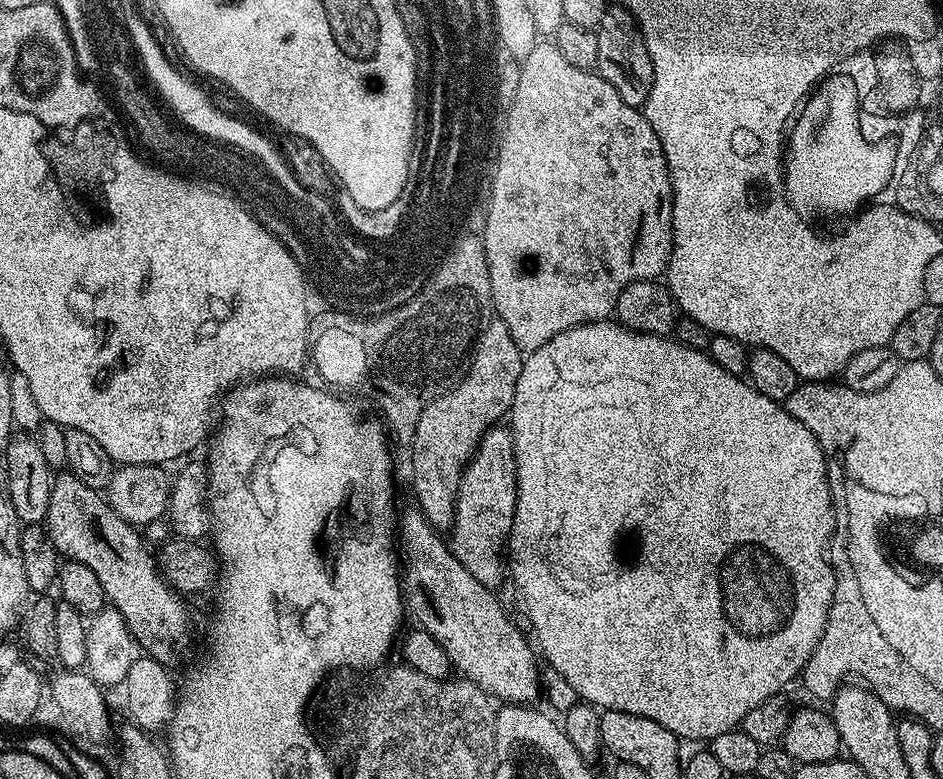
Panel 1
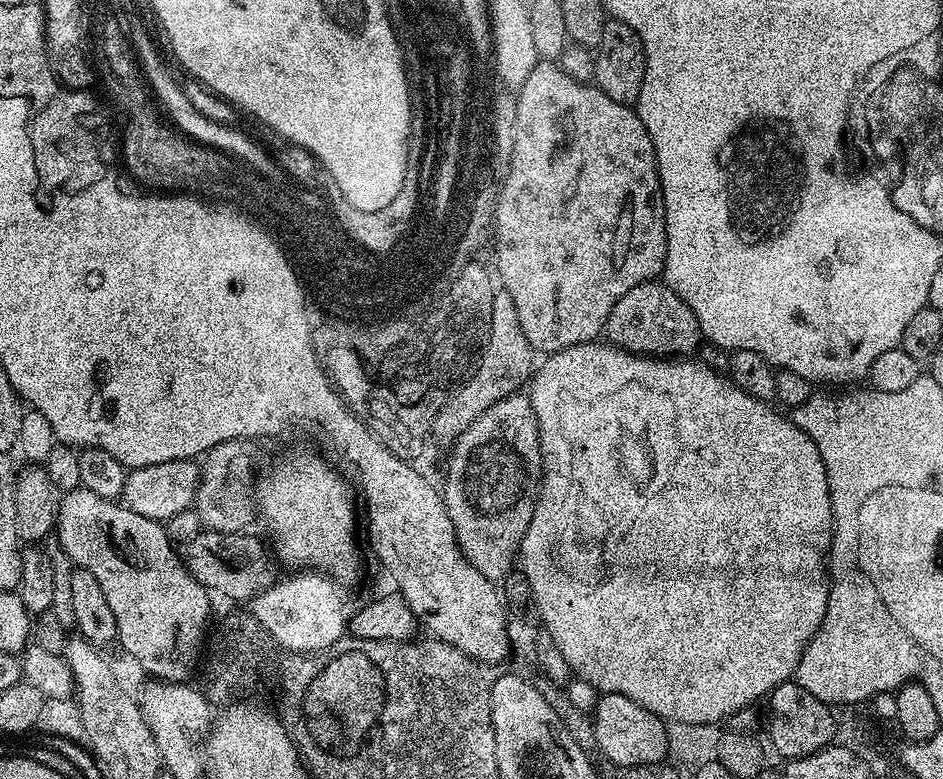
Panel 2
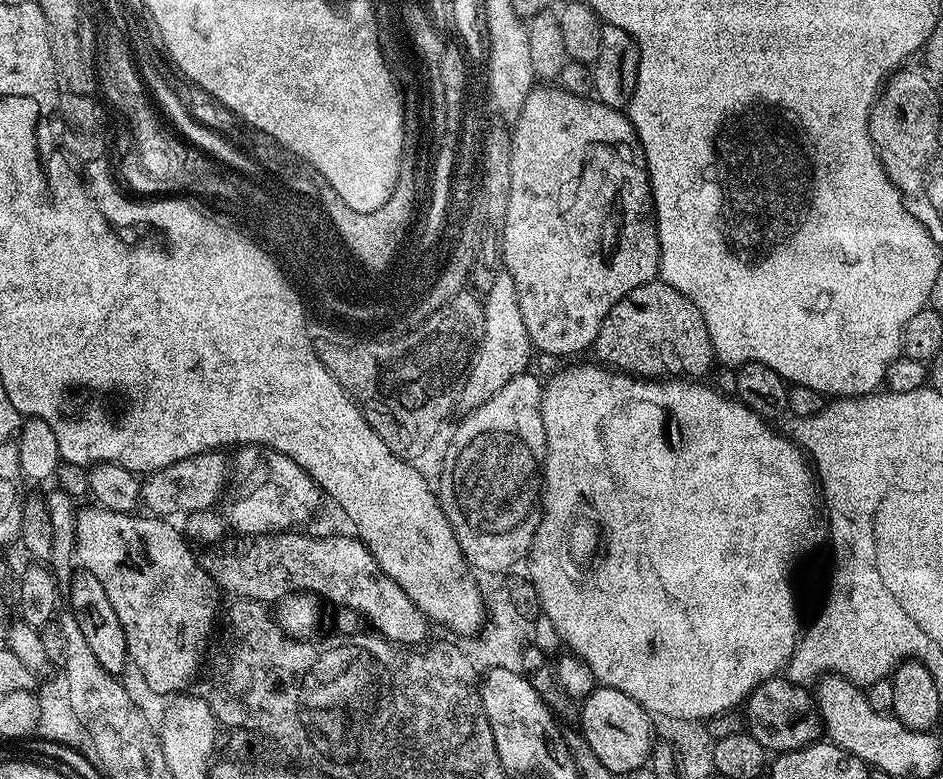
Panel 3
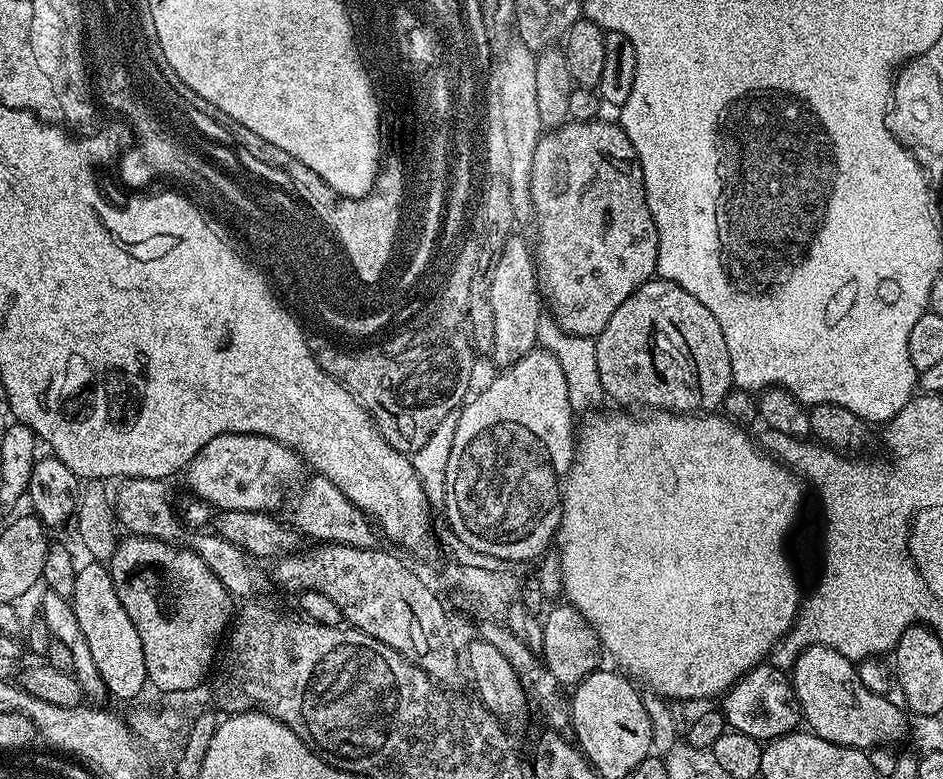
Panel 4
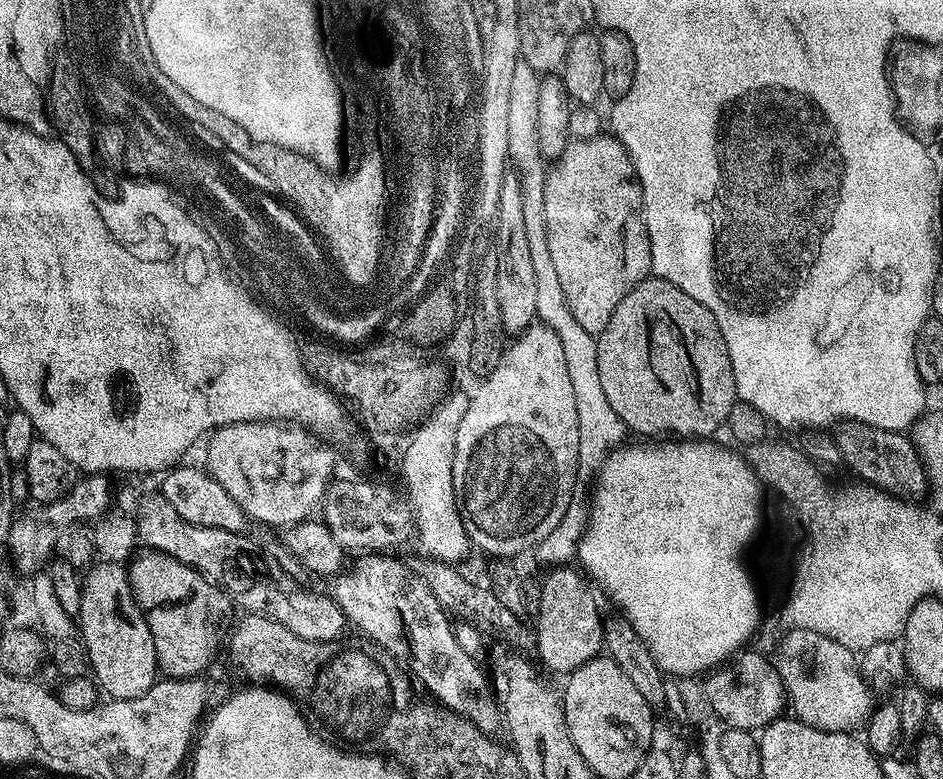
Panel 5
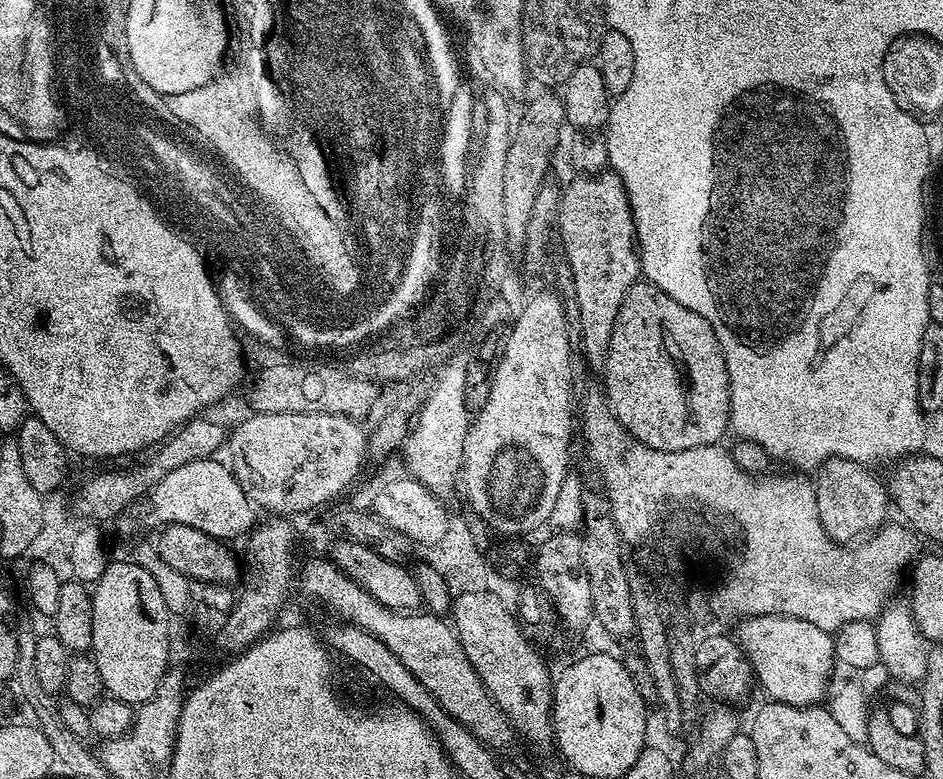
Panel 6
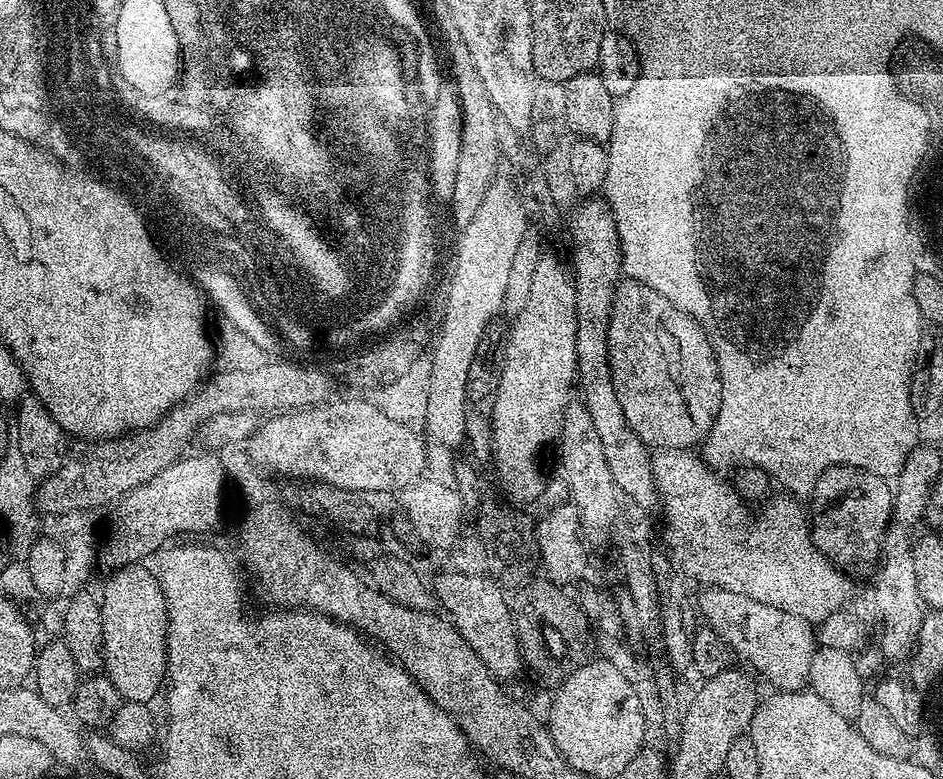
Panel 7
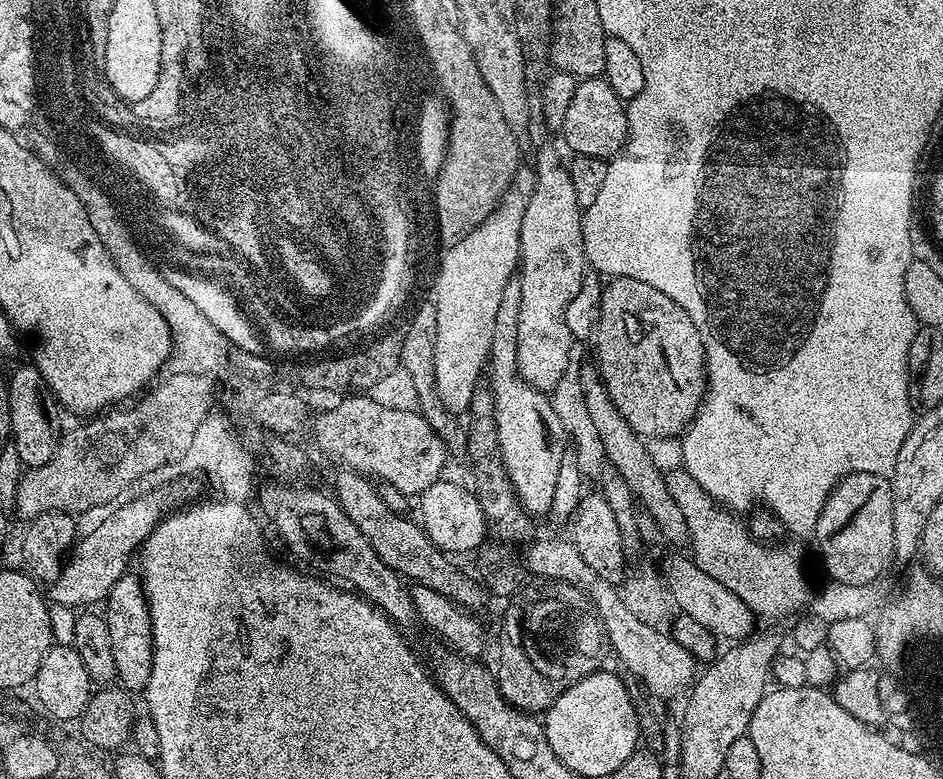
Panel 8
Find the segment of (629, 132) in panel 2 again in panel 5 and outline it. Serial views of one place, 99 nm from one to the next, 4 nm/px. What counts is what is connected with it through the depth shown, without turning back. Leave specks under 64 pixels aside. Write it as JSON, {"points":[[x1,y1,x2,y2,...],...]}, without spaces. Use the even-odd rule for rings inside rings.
{"points":[[611,134,591,136,588,140,573,139,569,142,559,160,555,161,547,171,544,182,544,205,546,206,546,225,549,230,550,251,554,258,555,267,558,269,565,298,568,300,569,310,573,312,574,318,582,324,583,329,593,334,599,334,610,322,614,310,618,310,618,302,622,302,622,298,626,298,626,294,630,294,630,290,634,290,634,286,638,286,644,280,649,279,651,272,648,271,651,270,652,264,654,265,654,249,648,237,648,227,644,221,644,199,640,189,640,179,636,177,632,160,628,157,628,152,622,146,622,142]]}

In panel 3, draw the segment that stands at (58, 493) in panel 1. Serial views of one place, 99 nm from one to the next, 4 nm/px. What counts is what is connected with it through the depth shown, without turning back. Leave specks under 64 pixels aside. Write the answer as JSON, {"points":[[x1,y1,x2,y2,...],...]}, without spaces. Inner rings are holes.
{"points":[[99,506,81,507,76,513,76,551,75,559,83,571,94,574,122,622,126,634,128,659,131,667,140,671,144,684,160,696,171,692,183,693,189,676,196,670,196,663,204,648,205,633,212,621,216,595,212,588,211,571,200,565,198,557,192,553,193,545,179,527,176,528,164,518,152,514,133,514,115,512]]}

